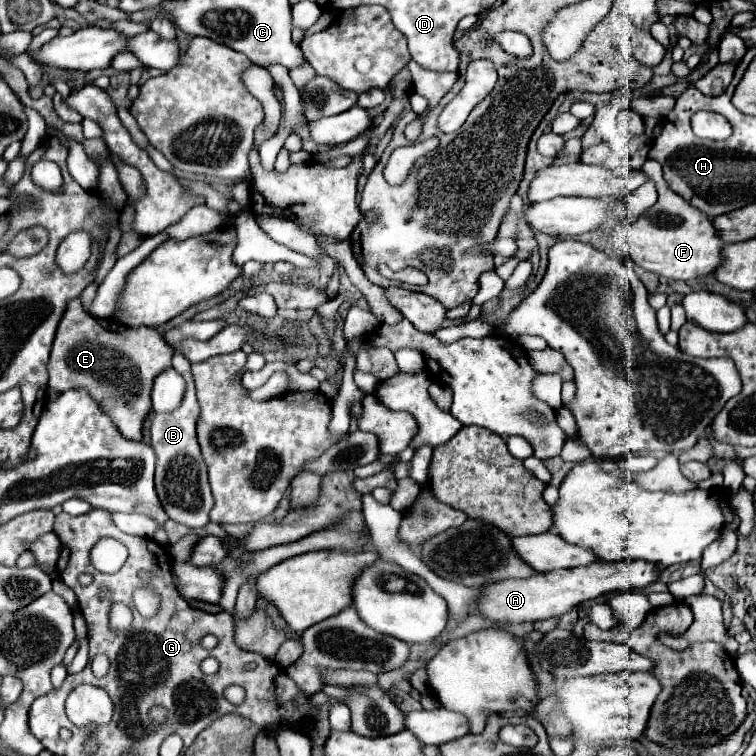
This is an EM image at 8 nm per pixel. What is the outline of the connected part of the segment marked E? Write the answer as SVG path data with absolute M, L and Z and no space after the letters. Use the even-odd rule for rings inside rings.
M74 298L68 302L64 316L58 324L58 332L52 344L50 352L50 362L48 362L48 372L50 372L50 382L56 392L66 392L70 388L86 388L90 396L100 404L110 418L114 418L116 426L120 432L130 438L130 440L140 440L142 438L142 422L146 414L150 412L150 390L152 390L152 380L166 368L170 368L174 350L164 342L164 338L158 334L156 328L124 328L122 324L114 322L112 318L92 318L90 314L84 312L84 306L80 298Z

